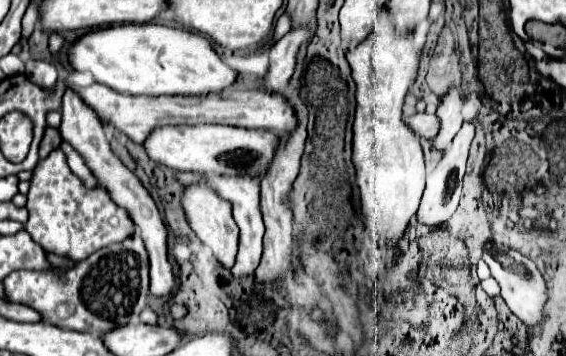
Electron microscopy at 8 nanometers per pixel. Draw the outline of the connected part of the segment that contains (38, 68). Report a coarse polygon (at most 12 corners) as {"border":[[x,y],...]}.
{"border":[[29,59],[25,75],[45,91],[57,85],[51,61]]}

